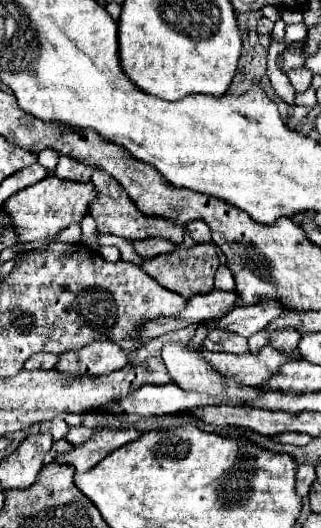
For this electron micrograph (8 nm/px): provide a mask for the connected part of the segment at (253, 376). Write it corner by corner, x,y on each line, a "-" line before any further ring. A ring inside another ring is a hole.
265,345
257,355
245,353
245,355
233,355
233,353
209,353
205,351
205,357
211,359
213,367
221,371
223,375
237,377
241,383
251,387
261,387
265,381
269,381
281,365
303,359
299,351
293,353
281,353
269,345

